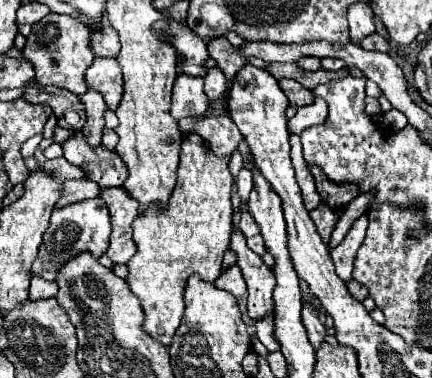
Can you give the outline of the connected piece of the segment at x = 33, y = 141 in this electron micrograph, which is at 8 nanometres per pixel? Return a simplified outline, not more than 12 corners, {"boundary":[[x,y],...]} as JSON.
{"boundary":[[39,133],[22,144],[23,158],[33,156],[43,135]]}

